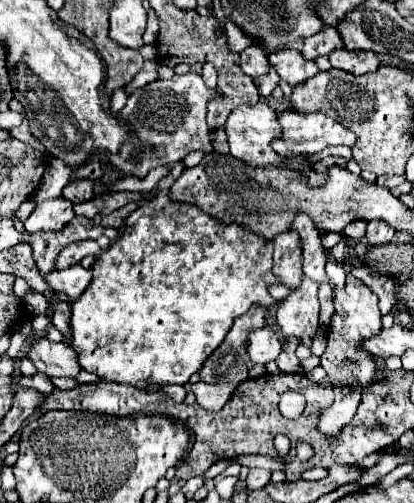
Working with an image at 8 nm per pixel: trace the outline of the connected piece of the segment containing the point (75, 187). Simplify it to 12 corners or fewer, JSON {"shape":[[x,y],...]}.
{"shape":[[93,180],[73,182],[63,188],[63,198],[73,204],[91,200]]}

